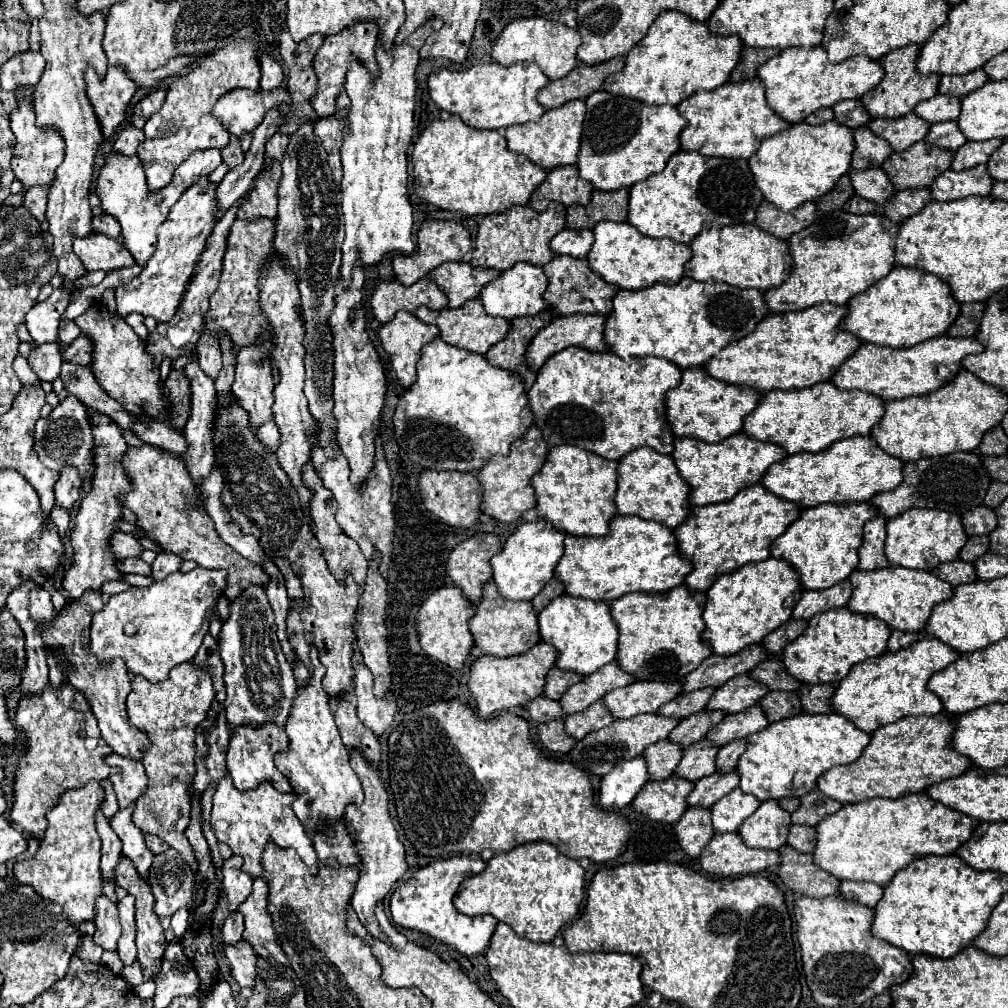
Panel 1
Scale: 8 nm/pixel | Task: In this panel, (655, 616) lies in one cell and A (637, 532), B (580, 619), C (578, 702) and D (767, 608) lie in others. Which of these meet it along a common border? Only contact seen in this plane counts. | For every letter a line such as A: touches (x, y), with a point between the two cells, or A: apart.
A: touches (645, 592)
B: touches (617, 631)
C: touches (623, 670)
D: touches (704, 625)

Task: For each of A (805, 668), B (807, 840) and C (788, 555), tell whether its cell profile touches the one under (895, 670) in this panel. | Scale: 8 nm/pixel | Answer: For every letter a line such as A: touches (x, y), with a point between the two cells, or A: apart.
A: touches (858, 663)
B: apart
C: apart

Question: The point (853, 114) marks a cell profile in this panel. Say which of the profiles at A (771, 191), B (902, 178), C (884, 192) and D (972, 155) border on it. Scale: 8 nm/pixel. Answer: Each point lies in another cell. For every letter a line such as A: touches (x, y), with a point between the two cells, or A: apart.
A: touches (843, 124)
B: apart
C: apart
D: apart

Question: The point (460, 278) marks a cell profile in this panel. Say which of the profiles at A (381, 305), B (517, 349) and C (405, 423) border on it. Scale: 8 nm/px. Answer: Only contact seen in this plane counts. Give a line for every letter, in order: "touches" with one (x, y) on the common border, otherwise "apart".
A: touches (439, 289)
B: apart
C: apart

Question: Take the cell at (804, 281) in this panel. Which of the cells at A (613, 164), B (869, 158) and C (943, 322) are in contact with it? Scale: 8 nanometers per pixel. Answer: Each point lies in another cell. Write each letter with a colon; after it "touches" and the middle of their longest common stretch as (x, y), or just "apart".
A: apart
B: apart
C: touches (870, 285)

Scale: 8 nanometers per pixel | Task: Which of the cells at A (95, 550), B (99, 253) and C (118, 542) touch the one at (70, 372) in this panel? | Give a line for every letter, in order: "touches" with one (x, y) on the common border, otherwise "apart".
A: touches (105, 415)
B: apart
C: apart

